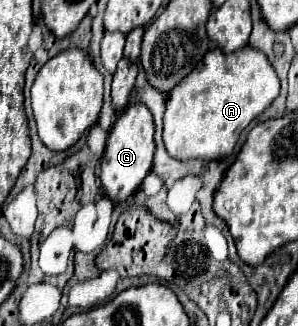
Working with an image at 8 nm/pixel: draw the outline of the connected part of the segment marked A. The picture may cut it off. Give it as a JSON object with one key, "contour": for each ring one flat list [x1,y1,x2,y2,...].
{"contour":[[251,46,225,54,213,48,203,64,171,90,163,118,163,142,177,160,217,160,233,152,241,132,279,96,279,78,267,56]]}

